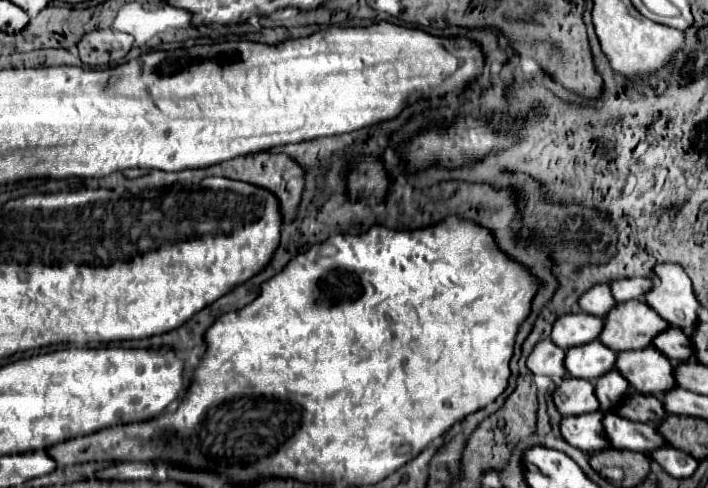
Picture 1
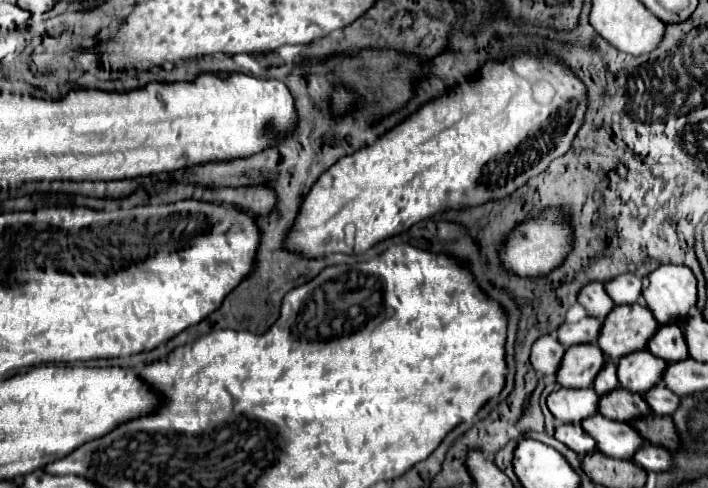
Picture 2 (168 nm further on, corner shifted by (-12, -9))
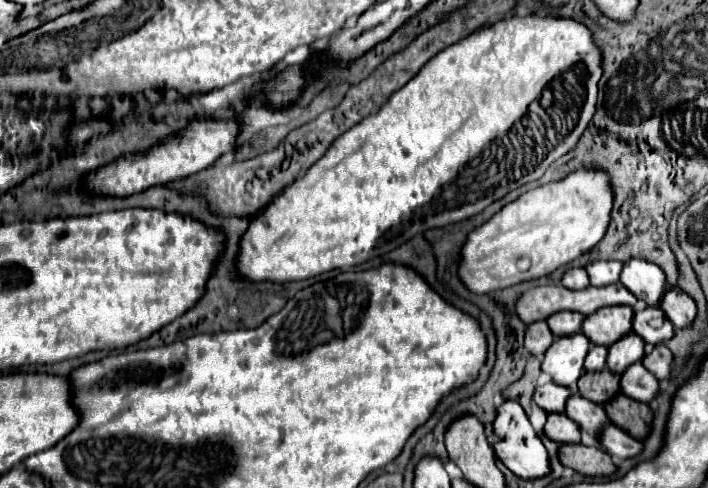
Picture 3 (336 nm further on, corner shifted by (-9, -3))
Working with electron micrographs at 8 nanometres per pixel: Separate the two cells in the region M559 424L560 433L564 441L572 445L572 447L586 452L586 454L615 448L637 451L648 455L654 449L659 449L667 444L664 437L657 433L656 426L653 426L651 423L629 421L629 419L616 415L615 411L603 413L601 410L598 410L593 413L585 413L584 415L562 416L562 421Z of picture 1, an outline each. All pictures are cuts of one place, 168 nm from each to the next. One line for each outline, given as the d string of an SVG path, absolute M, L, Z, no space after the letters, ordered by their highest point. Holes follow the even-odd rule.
M598 410L584 415L563 417L560 421L562 438L582 452L595 453L611 448L603 428L604 413Z
M615 411L604 413L603 428L611 448L648 455L667 444L664 437L657 433L656 426L629 421L616 415Z

